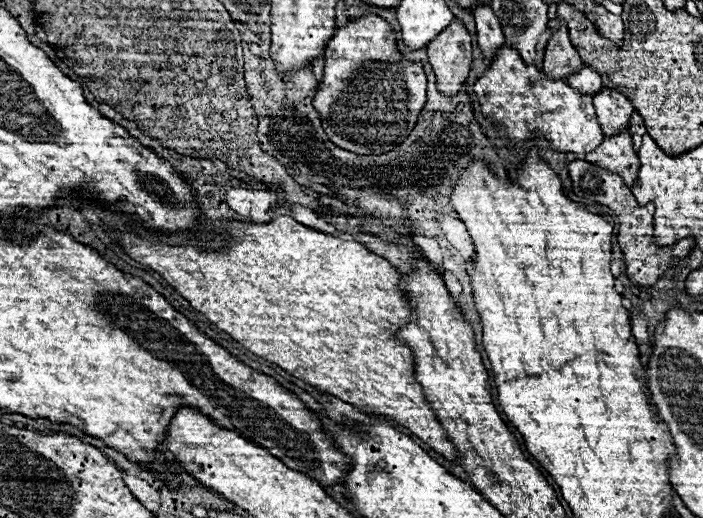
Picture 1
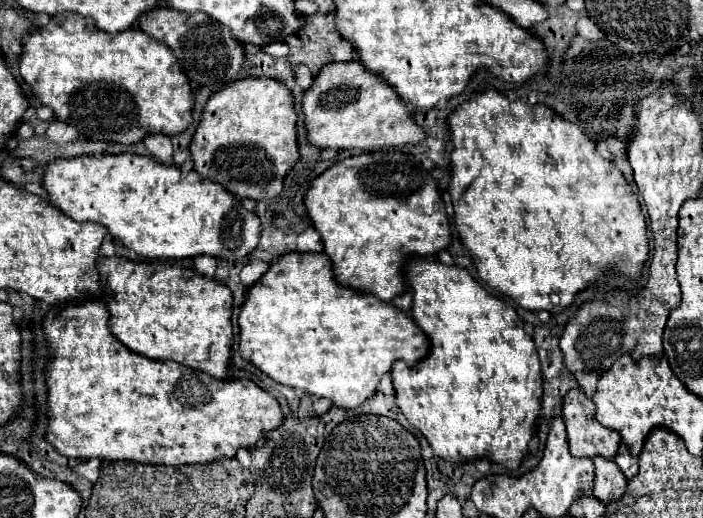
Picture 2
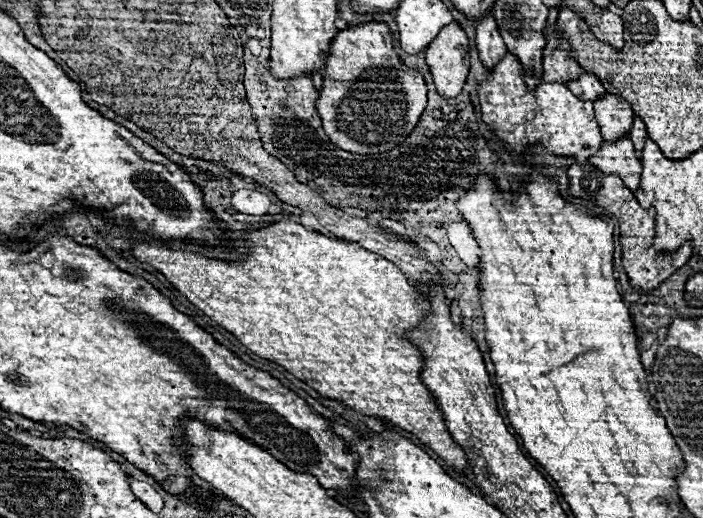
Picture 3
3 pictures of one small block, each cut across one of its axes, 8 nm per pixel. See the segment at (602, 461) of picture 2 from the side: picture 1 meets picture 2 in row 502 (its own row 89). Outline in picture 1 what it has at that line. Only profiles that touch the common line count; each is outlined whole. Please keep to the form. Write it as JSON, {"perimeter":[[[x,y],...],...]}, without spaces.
{"perimeter":[[[604,88],[594,96],[594,106],[604,136],[616,136],[628,130],[634,108],[622,94]]]}

